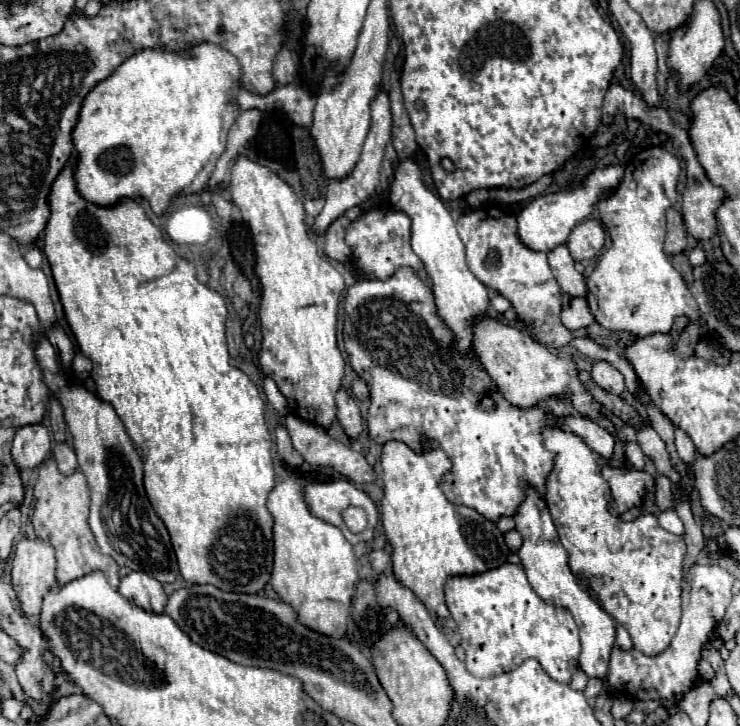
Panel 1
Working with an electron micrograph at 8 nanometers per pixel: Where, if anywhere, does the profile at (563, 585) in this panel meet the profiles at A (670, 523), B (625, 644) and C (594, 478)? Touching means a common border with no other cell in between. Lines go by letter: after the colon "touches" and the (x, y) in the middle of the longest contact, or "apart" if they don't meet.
A: apart
B: touches (615, 635)
C: touches (559, 537)

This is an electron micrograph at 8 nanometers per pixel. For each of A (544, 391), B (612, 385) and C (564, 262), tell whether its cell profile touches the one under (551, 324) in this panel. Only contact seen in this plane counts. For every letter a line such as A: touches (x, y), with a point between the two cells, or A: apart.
A: touches (540, 342)
B: touches (615, 368)
C: touches (553, 274)

